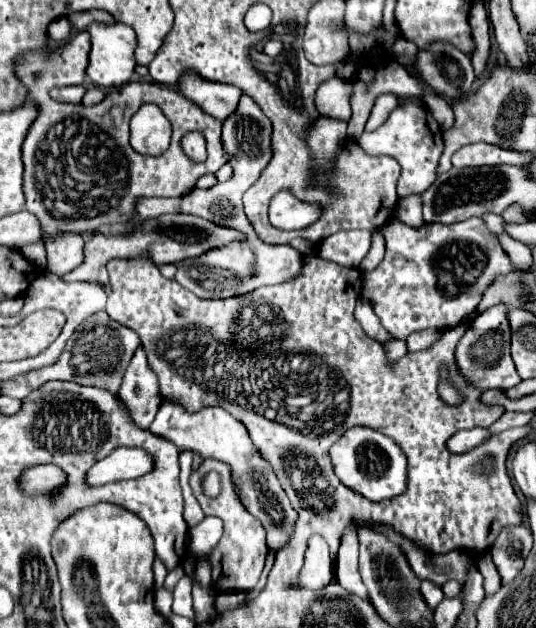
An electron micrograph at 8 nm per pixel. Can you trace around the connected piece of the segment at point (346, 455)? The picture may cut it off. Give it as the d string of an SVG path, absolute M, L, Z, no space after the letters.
M351 428L347 430L329 451L333 458L333 468L339 480L363 494L369 500L383 500L397 496L405 490L407 484L407 458L403 450L391 442L387 436L371 430L371 428Z

